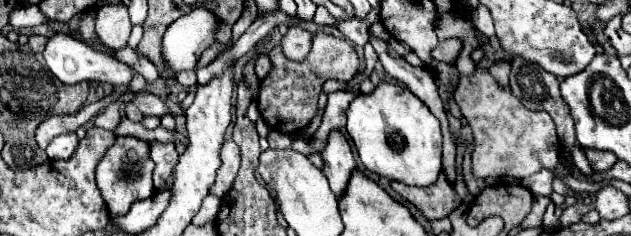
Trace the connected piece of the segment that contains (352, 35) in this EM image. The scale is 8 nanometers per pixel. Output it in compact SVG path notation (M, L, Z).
M352 18L352 20L344 20L344 22L338 22L336 26L350 42L358 44L358 46L366 46L368 42L368 28L364 28L364 24L360 24L360 20Z

